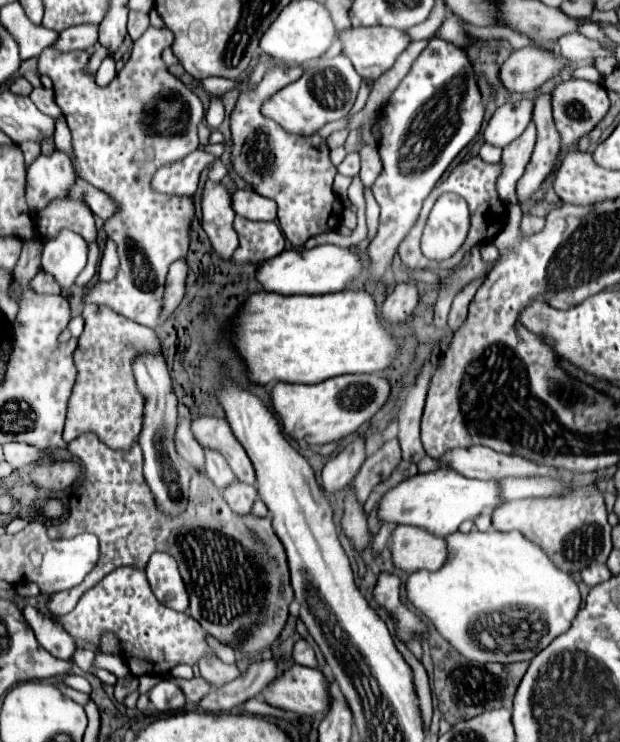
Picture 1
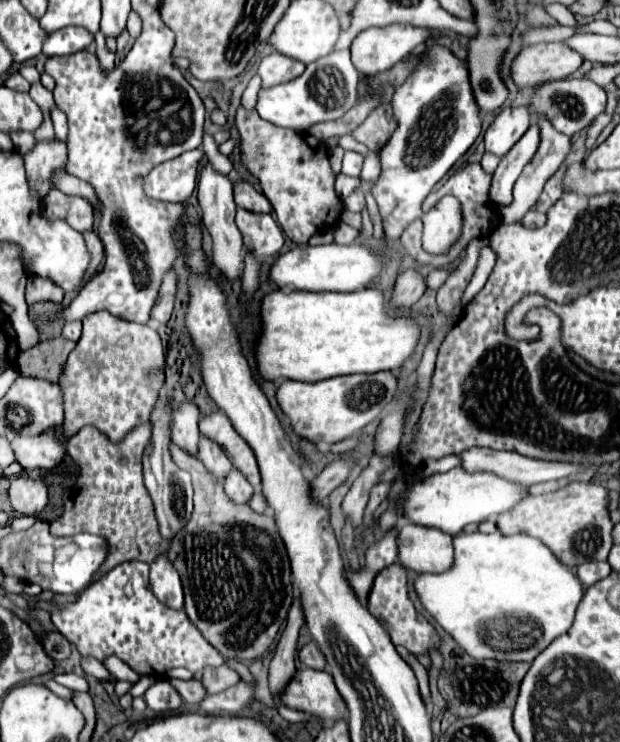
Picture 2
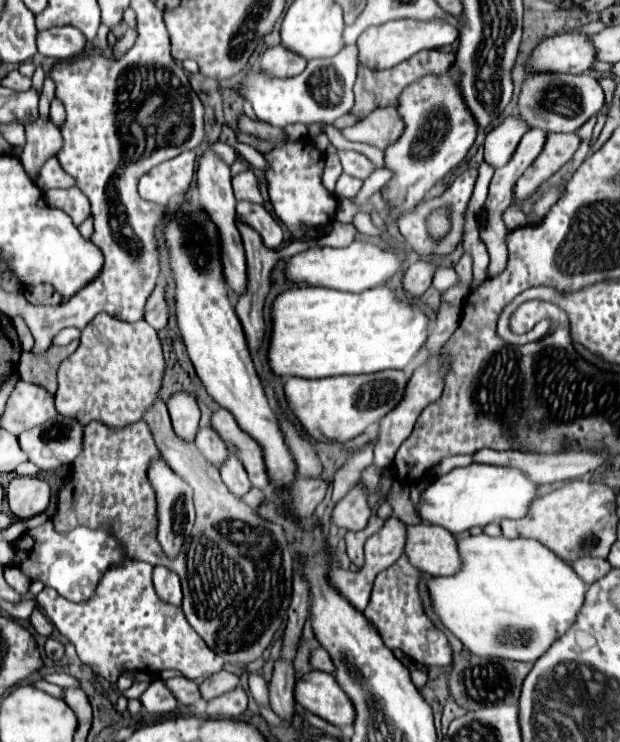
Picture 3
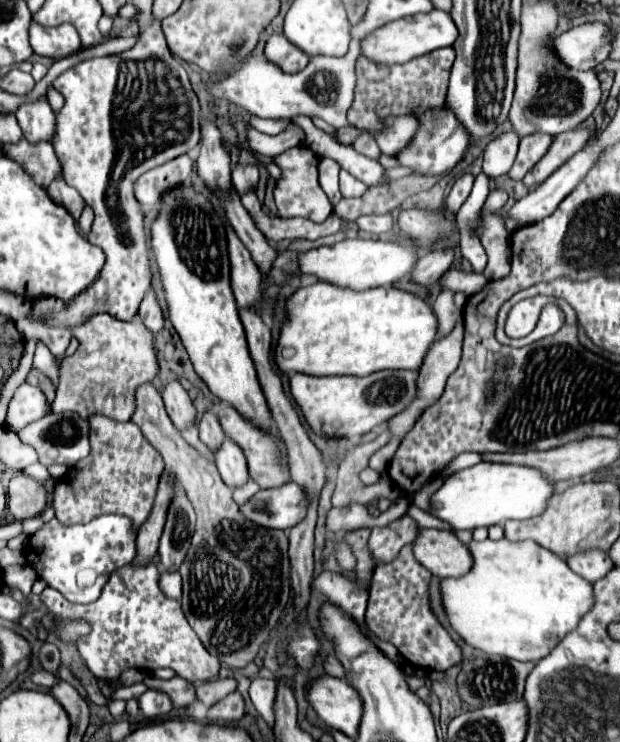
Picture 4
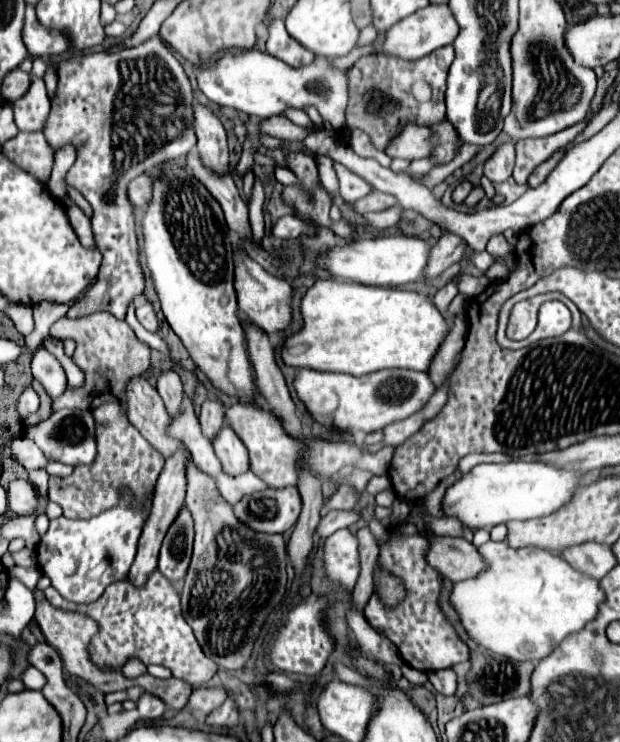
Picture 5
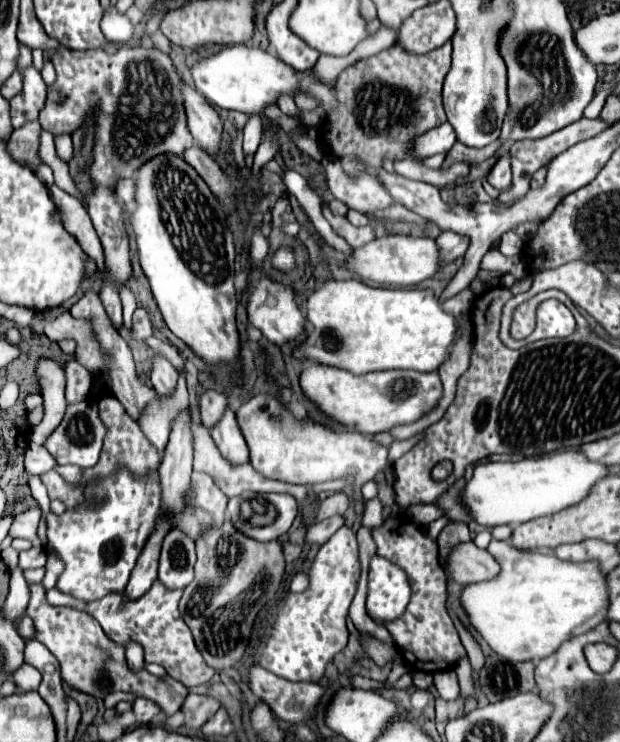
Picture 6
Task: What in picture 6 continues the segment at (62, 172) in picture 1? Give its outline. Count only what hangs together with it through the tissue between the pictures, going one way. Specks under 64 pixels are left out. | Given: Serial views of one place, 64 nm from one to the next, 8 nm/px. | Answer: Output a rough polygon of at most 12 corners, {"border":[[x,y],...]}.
{"border":[[34,66],[18,68],[22,90],[10,100],[12,126],[38,118],[46,82]]}

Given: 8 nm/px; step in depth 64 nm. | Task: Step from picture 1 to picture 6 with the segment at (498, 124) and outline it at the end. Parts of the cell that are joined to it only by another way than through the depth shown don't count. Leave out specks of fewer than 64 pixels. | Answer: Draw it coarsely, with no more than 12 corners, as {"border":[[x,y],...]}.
{"border":[[508,156],[500,158],[488,174],[496,190],[508,188],[512,182]]}

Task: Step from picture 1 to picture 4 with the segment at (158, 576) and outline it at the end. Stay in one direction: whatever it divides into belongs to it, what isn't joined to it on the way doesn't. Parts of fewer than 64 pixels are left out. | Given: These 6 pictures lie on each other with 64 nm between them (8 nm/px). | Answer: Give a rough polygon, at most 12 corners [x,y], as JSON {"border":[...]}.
{"border":[[162,572],[160,588],[166,596],[182,596],[180,574]]}

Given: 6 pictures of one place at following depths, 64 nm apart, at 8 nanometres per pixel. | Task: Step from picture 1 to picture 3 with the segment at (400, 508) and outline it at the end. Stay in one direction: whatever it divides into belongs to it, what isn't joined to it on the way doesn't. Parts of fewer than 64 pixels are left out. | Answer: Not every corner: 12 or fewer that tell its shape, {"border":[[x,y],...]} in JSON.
{"border":[[470,464],[434,480],[422,522],[460,534],[520,518],[538,496],[524,472]]}

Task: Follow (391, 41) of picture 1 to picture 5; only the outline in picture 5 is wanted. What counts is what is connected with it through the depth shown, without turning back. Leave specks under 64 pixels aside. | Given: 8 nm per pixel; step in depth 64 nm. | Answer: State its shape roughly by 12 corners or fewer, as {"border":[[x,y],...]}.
{"border":[[430,4],[386,32],[380,52],[404,60],[458,36],[448,4]]}

